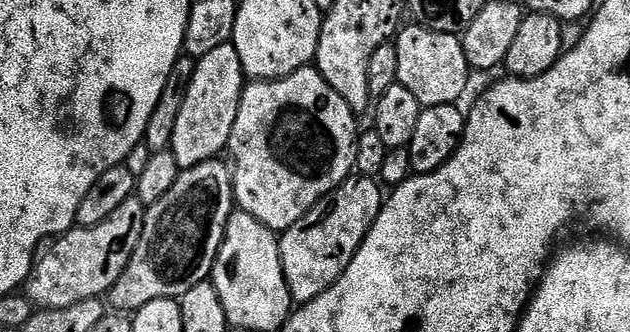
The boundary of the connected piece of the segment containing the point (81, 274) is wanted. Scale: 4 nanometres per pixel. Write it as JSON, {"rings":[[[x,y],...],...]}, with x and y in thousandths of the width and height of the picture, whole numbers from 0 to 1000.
{"rings":[[[216,593],[203,596],[176,651],[149,681],[117,678],[105,705],[92,705],[57,768],[52,816],[37,864],[38,895],[67,934],[122,922],[140,898],[171,889],[198,816],[211,750],[227,711],[230,645]]]}

